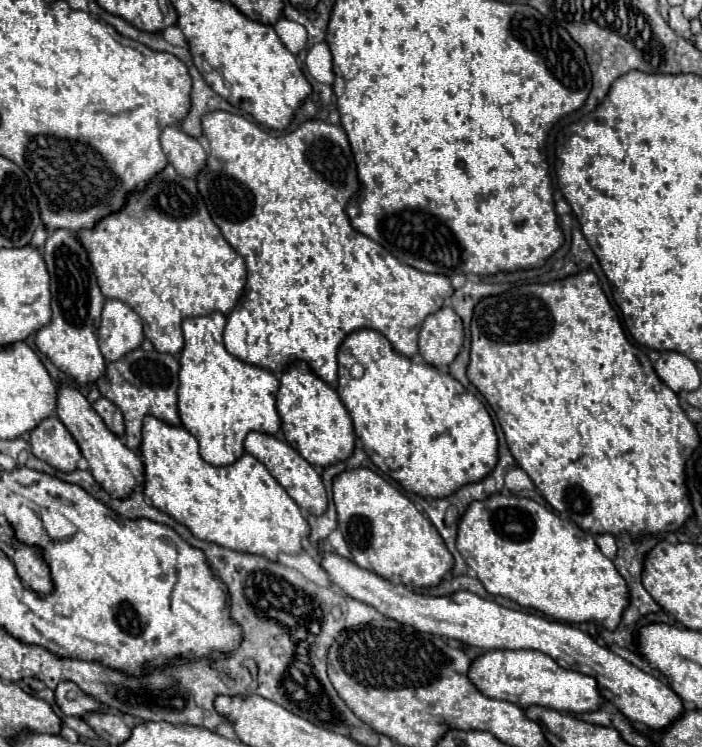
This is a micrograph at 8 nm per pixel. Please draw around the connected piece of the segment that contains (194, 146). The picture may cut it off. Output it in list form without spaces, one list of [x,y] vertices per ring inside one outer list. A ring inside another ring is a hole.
[[[177,127],[163,129],[161,147],[175,171],[189,179],[197,179],[207,163],[207,151],[203,149],[203,145]]]

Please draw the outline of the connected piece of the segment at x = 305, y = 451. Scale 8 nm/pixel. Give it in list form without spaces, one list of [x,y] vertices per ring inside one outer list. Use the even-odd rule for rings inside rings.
[[[293,363],[281,375],[277,411],[281,417],[281,431],[287,443],[291,447],[297,447],[297,451],[301,451],[301,455],[309,459],[309,463],[329,467],[351,457],[355,447],[351,417],[341,403],[337,391],[323,379],[317,379],[307,363]]]

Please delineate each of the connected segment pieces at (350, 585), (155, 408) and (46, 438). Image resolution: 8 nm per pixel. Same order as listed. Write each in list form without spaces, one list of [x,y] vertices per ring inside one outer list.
[[[323,553],[323,567],[329,573],[331,581],[343,589],[349,597],[359,599],[389,619],[399,623],[411,625],[417,631],[425,631],[439,637],[459,639],[473,647],[483,647],[485,651],[491,649],[533,649],[549,655],[561,667],[573,669],[585,675],[593,675],[599,683],[599,691],[603,697],[613,703],[625,717],[637,721],[649,729],[665,731],[673,725],[685,711],[681,697],[657,677],[643,673],[623,657],[615,655],[607,647],[599,645],[593,637],[575,629],[571,625],[559,621],[547,621],[545,617],[537,617],[523,611],[513,611],[501,607],[493,601],[481,599],[469,591],[457,591],[449,597],[427,597],[411,591],[405,585],[393,585],[387,579],[357,567],[353,561],[337,555],[337,553]]]
[[[135,349],[121,357],[119,361],[107,363],[107,375],[97,381],[103,397],[113,401],[125,419],[125,445],[133,451],[141,447],[141,427],[147,415],[153,415],[169,425],[181,427],[177,411],[177,389],[179,389],[179,359],[169,353]]]
[[[51,415],[31,431],[31,451],[37,459],[63,473],[75,471],[81,459],[77,441],[57,415]]]

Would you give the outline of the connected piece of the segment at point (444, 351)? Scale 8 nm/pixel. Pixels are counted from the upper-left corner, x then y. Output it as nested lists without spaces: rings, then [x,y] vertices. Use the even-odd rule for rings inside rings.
[[[443,307],[425,319],[419,333],[419,353],[431,367],[447,369],[463,349],[463,339],[461,317],[451,307]]]

